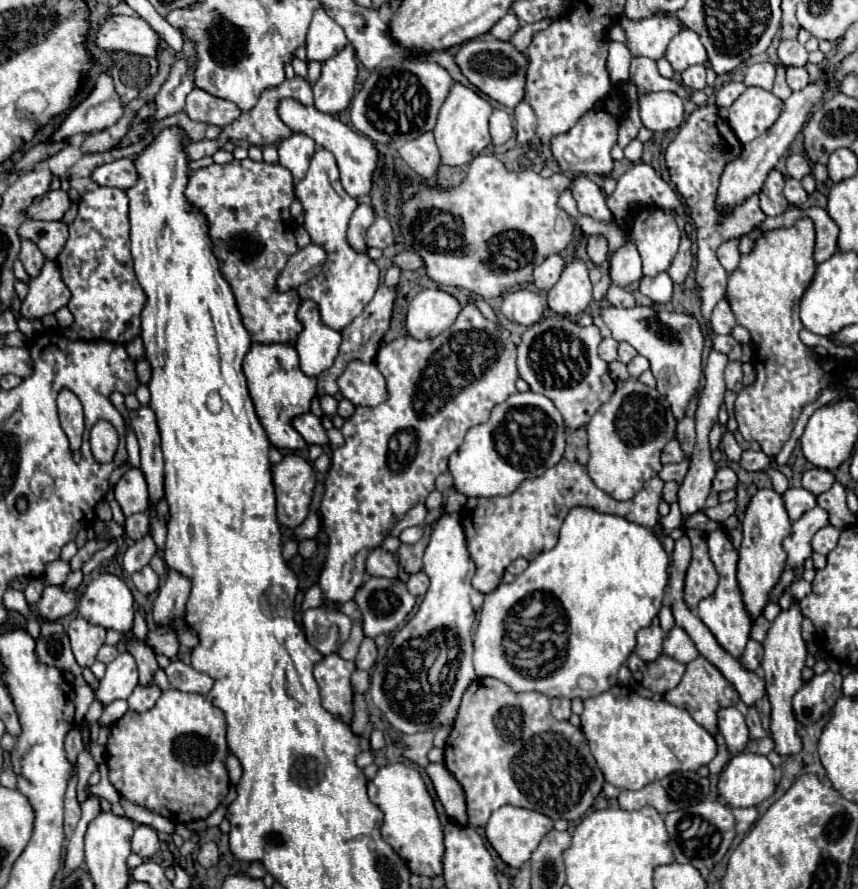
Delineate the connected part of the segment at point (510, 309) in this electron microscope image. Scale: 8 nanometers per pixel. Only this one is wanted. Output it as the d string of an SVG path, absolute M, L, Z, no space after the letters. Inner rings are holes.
M517 290L511 294L503 296L503 306L501 312L517 324L523 326L533 326L541 320L545 310L545 298L543 294L535 290Z

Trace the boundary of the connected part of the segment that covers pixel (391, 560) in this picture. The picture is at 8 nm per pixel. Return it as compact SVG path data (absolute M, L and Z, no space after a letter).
M381 546L371 550L367 560L365 560L365 568L371 576L383 576L383 578L397 578L399 574L399 564L395 560L395 556L387 550L383 550Z

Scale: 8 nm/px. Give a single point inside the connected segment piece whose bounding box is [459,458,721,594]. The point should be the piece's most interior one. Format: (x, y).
(498, 530)

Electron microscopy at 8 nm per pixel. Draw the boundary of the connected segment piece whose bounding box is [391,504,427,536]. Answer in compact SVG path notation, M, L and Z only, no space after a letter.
M417 504L415 508L411 508L407 514L405 514L405 518L393 528L393 536L399 536L405 528L409 528L409 526L419 526L419 524L423 524L425 522L425 516L427 516L427 508L423 506L423 504Z

